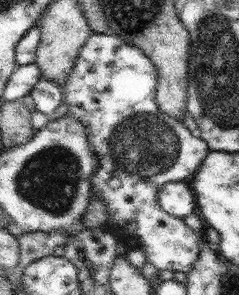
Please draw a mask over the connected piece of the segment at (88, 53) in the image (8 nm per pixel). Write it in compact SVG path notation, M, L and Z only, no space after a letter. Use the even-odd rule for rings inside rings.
M93 32L75 58L73 72L62 89L62 99L67 101L69 113L85 123L85 134L99 157L99 168L92 177L93 196L101 196L105 202L109 213L107 225L113 226L109 226L111 234L119 241L142 246L146 262L158 270L188 274L199 260L202 242L197 231L194 232L182 219L166 214L159 207L158 193L167 182L191 179L210 148L205 140L193 136L183 121L179 122L159 110L155 102L158 82L157 68L141 48L127 44L117 34Z

